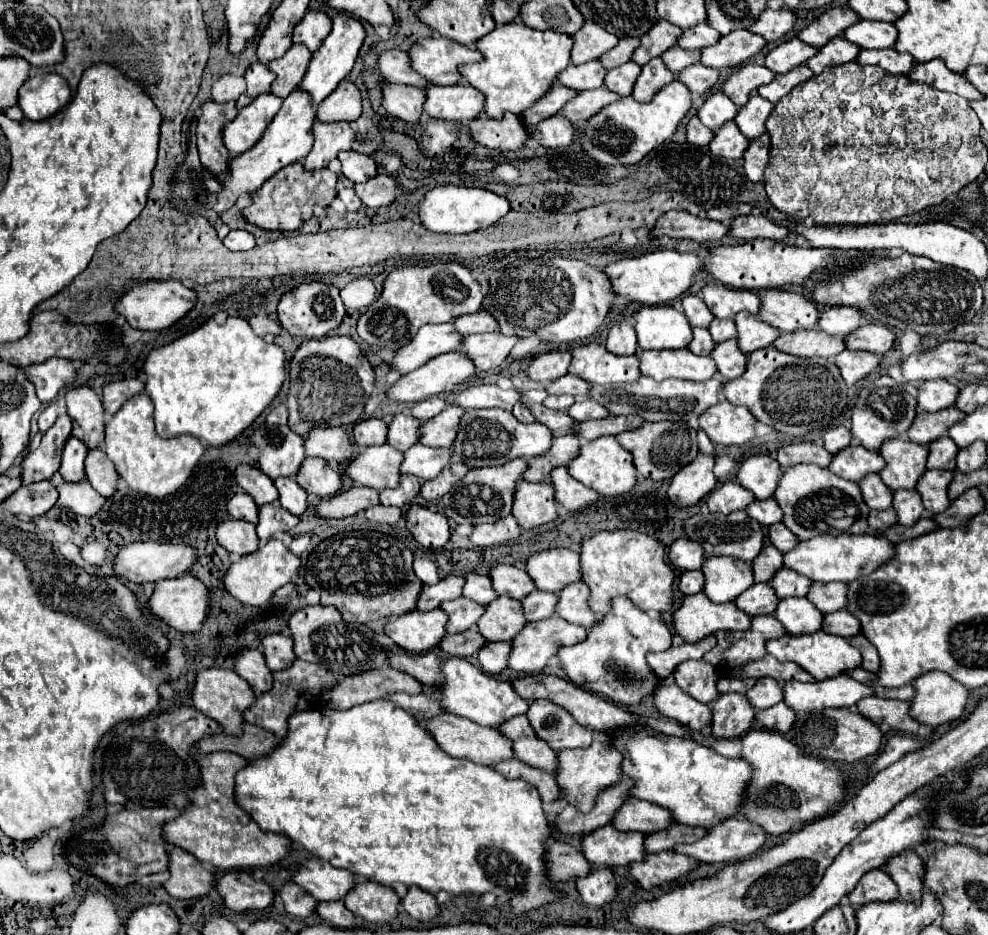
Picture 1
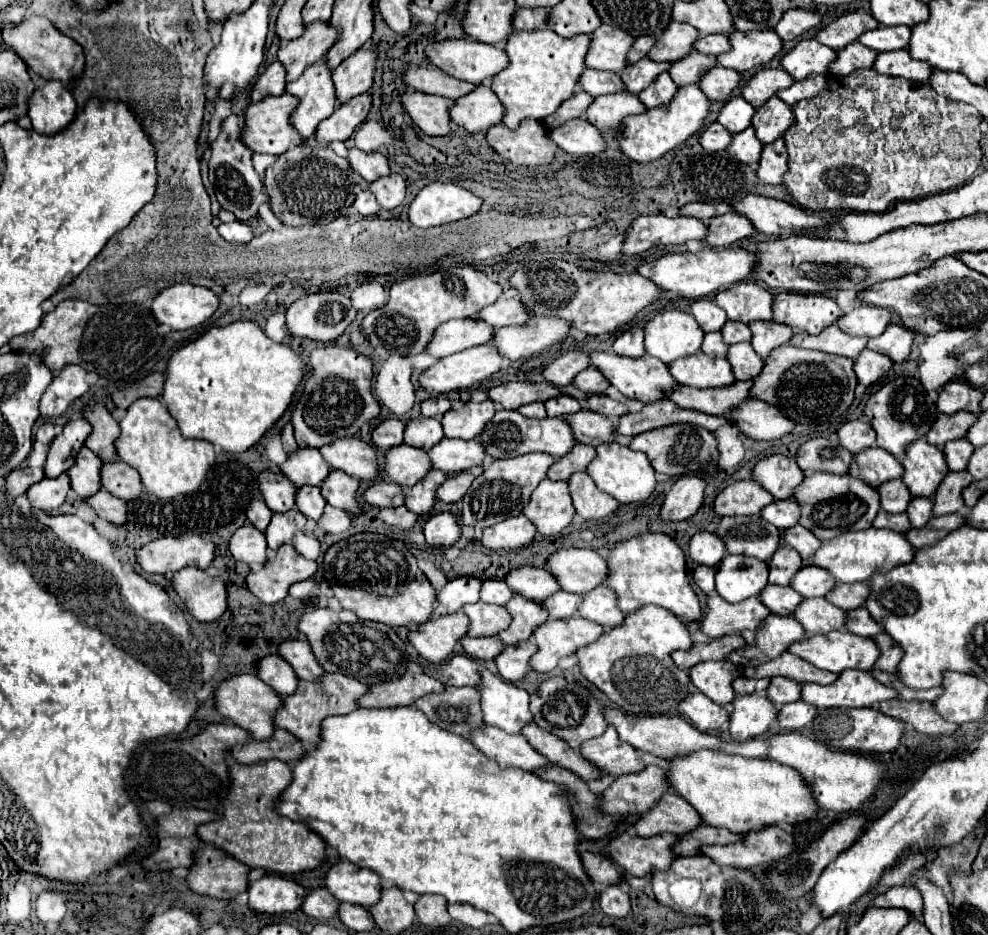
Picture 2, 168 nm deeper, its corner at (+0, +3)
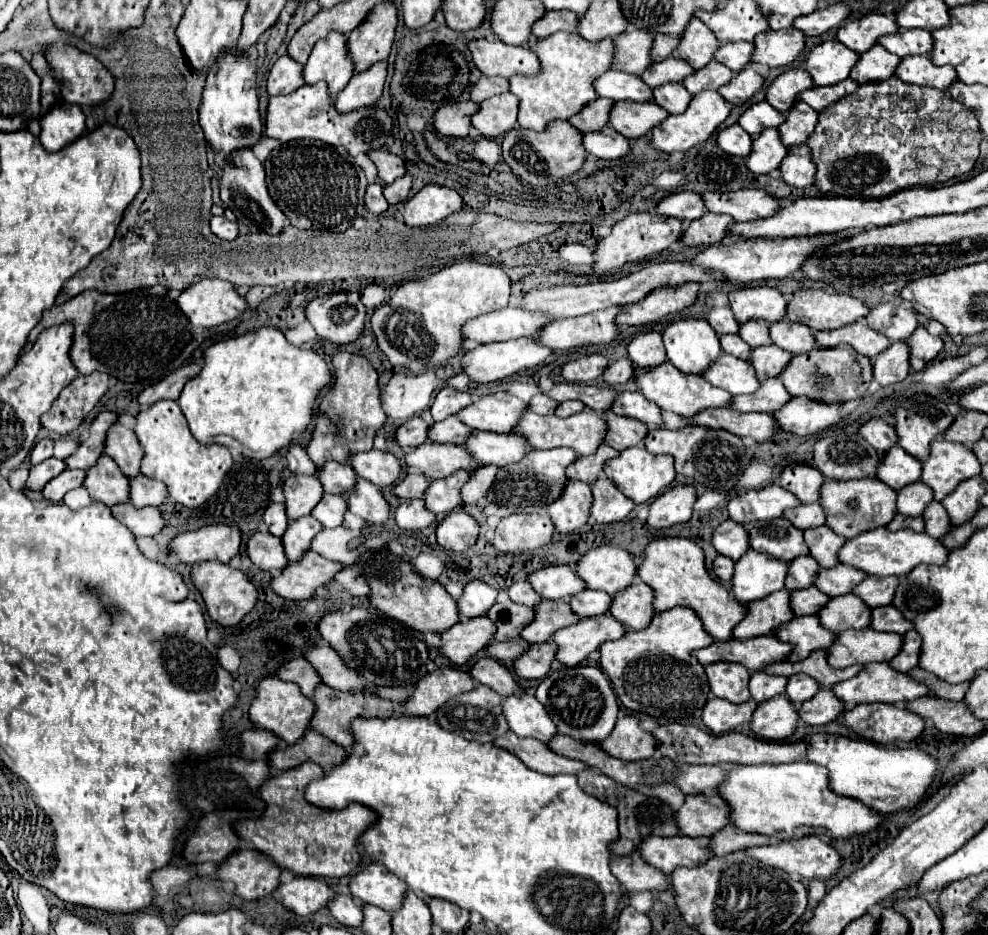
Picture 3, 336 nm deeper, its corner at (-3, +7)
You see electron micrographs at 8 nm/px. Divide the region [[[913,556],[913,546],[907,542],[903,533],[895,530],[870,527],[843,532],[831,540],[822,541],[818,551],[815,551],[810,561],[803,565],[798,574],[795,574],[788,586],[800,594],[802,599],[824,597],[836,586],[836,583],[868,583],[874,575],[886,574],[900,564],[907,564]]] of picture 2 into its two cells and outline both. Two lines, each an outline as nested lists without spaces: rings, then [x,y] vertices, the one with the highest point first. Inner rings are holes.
[[[870,527],[864,530],[843,532],[831,540],[822,541],[818,551],[811,556],[810,565],[817,565],[831,574],[836,583],[851,584],[868,583],[876,574],[886,574],[900,564],[907,564],[913,559],[914,548],[907,542],[903,533],[889,529]]]
[[[806,563],[788,586],[800,594],[802,599],[814,599],[826,596],[836,586],[836,580],[827,570]]]

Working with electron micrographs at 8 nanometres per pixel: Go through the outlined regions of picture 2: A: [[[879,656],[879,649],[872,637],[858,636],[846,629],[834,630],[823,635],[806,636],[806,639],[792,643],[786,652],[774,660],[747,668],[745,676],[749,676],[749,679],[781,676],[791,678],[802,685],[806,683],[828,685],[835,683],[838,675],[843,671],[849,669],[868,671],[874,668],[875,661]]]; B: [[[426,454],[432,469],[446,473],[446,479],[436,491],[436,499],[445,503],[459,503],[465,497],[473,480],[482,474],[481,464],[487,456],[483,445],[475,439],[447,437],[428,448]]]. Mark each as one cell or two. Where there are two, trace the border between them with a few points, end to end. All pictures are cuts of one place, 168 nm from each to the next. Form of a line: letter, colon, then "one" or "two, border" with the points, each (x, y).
A: two, border (787, 651), (820, 669), (827, 669), (837, 675)
B: two, border (480, 465), (477, 464), (463, 471), (446, 474)

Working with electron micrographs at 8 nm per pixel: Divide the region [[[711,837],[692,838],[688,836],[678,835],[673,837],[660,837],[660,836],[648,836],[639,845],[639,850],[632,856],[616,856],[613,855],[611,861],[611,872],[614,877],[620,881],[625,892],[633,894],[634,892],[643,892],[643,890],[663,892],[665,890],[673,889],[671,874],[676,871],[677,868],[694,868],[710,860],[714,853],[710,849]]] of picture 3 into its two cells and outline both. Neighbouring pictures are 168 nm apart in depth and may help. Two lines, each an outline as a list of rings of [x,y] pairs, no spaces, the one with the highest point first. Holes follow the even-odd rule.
[[[678,835],[673,837],[648,836],[639,845],[638,855],[661,872],[671,875],[677,868],[694,868],[710,860],[714,853],[710,849],[711,837],[692,838]]]
[[[637,853],[625,857],[613,855],[611,872],[629,894],[643,890],[663,892],[673,889],[671,875],[647,864]]]

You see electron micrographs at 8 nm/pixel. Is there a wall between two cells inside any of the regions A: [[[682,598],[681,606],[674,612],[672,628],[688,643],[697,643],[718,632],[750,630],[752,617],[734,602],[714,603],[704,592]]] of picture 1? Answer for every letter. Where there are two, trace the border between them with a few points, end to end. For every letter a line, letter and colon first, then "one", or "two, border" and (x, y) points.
A: one

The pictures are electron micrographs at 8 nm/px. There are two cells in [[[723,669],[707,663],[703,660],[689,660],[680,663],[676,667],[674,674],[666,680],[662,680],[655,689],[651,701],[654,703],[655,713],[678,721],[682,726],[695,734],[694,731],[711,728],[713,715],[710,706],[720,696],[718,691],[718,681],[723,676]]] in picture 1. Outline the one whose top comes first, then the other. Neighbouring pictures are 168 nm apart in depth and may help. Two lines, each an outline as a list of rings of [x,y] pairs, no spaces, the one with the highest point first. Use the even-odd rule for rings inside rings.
[[[689,660],[680,663],[671,678],[693,699],[710,704],[720,696],[718,681],[723,674],[723,669],[717,668],[707,661]]]
[[[670,677],[662,680],[655,689],[651,701],[654,703],[655,713],[678,721],[682,726],[695,734],[694,731],[711,728],[713,715],[710,704],[693,699],[683,691]]]

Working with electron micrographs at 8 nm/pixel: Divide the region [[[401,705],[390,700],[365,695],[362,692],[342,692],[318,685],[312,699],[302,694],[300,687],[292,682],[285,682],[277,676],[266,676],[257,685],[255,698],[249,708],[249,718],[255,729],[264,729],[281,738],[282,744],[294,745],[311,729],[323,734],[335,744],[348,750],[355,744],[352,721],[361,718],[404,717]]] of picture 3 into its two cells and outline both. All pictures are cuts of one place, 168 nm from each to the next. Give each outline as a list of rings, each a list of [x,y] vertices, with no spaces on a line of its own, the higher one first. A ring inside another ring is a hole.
[[[275,675],[260,680],[249,708],[249,718],[255,729],[264,729],[276,734],[285,745],[296,744],[311,730],[314,715],[317,715],[317,709],[313,700],[304,696],[297,684],[282,681]]]
[[[318,685],[315,688],[313,700],[317,715],[311,720],[311,729],[323,734],[335,744],[338,744],[348,750],[355,744],[354,734],[352,731],[352,721],[361,718],[392,718],[404,717],[406,714],[401,705],[396,705],[390,700],[377,698],[374,695],[365,695],[362,692],[342,692],[329,688],[326,685]]]

